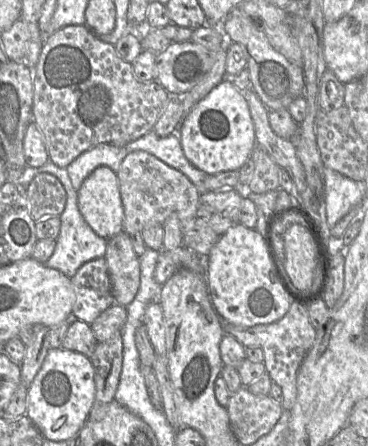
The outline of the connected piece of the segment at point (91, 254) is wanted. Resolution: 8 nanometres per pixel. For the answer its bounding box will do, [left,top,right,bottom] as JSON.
[18,160,107,278]

